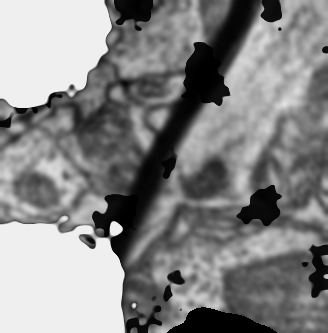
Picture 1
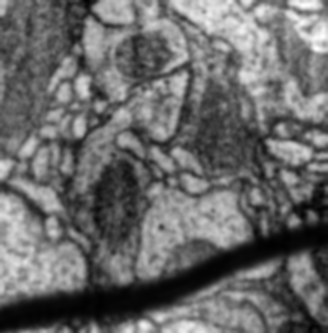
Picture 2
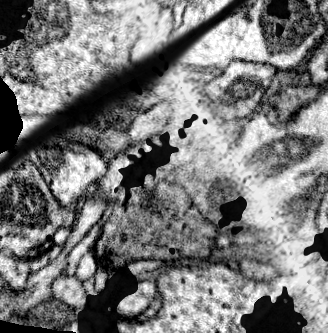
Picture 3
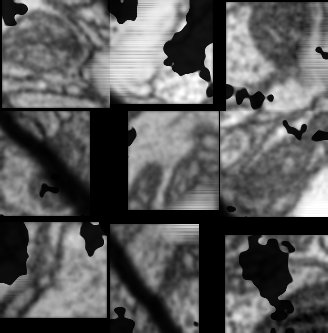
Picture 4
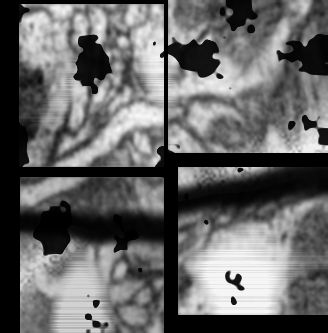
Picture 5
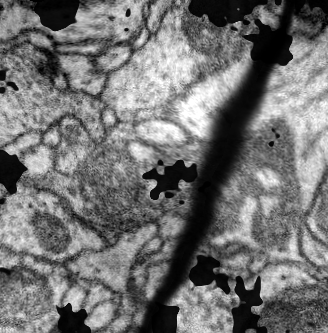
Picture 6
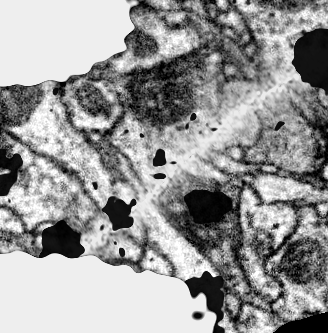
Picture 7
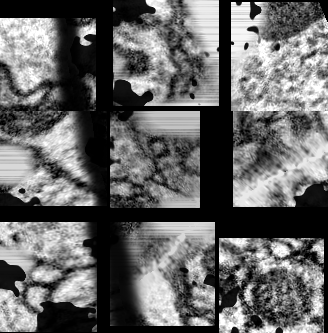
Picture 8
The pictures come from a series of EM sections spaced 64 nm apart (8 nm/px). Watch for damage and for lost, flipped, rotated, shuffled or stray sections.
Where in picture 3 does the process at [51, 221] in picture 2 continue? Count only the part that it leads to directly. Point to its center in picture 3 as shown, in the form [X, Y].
[132, 301]

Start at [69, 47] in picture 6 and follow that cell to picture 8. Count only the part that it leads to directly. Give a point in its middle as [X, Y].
[35, 296]

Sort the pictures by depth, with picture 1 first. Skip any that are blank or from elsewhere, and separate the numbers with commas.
1, 4, 6, 8, 3, 7, 5, 2

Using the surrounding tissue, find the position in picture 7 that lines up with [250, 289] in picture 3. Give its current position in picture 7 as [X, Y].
[258, 32]

